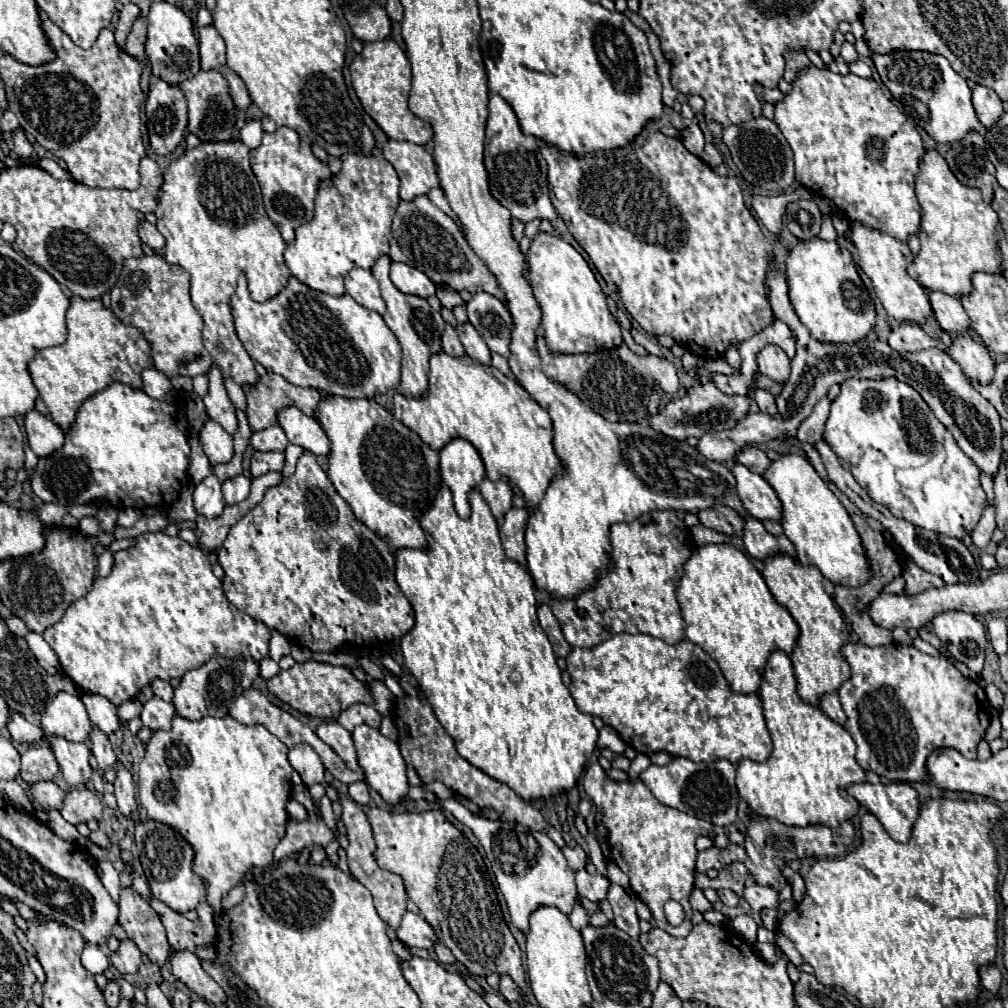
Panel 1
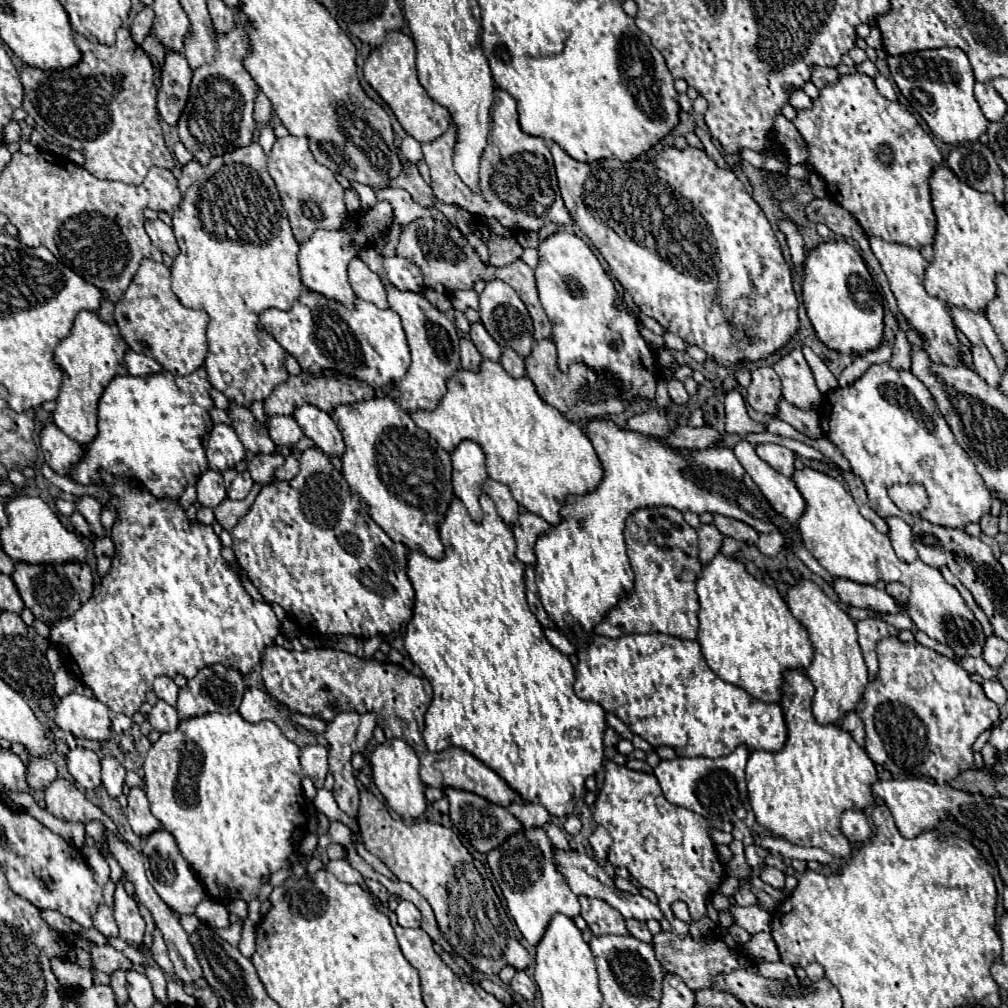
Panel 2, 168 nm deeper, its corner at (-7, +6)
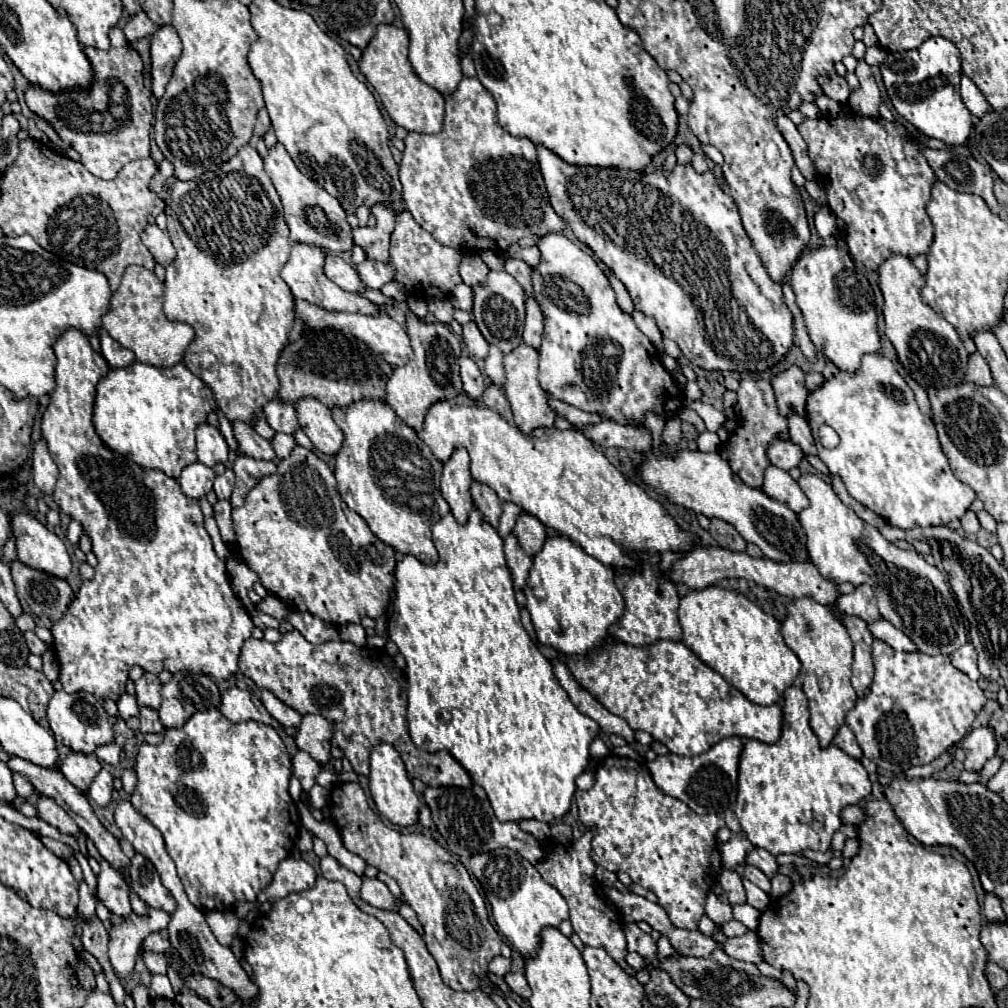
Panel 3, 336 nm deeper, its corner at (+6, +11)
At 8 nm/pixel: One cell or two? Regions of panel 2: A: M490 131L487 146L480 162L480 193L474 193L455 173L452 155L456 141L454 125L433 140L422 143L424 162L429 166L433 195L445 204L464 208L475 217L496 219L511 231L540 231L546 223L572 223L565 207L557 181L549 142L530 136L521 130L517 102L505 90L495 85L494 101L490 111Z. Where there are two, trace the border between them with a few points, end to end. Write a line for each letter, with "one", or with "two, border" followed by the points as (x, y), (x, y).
A: one

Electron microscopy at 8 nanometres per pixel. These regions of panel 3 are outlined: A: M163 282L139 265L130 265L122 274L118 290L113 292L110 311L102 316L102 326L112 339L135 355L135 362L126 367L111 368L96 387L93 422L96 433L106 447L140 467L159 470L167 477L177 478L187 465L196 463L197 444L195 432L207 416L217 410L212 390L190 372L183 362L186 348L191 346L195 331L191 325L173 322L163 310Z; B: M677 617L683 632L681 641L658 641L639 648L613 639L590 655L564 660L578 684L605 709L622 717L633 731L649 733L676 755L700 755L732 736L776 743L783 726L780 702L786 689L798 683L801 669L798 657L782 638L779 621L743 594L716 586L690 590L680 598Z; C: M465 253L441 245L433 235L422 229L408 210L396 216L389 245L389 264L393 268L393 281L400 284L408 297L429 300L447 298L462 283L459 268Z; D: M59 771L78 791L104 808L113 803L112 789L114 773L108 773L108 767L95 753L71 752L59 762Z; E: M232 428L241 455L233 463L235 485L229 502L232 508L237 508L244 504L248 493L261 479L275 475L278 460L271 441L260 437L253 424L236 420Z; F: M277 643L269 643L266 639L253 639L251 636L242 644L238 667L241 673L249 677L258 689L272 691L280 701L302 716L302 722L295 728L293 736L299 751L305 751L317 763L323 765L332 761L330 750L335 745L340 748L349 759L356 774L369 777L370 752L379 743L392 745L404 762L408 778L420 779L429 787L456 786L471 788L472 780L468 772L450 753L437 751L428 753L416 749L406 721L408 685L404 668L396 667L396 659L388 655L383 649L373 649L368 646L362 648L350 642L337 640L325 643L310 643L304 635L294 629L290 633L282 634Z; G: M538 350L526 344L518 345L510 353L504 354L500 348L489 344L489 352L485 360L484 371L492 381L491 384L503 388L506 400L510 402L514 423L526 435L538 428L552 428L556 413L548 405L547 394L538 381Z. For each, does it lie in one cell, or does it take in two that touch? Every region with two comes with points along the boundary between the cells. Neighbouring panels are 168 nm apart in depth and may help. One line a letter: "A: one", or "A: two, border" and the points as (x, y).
A: two, border (135, 361), (138, 360), (153, 366), (163, 367), (182, 362)
B: two, border (680, 641), (749, 700), (763, 705), (779, 703)
C: one
D: two, border (104, 765), (90, 783), (86, 794)
E: two, border (241, 454), (248, 454), (254, 458), (263, 458), (276, 462)
F: two, border (303, 716), (306, 713), (321, 714), (332, 725), (330, 740), (332, 744)
G: two, border (504, 354), (505, 380), (503, 388)

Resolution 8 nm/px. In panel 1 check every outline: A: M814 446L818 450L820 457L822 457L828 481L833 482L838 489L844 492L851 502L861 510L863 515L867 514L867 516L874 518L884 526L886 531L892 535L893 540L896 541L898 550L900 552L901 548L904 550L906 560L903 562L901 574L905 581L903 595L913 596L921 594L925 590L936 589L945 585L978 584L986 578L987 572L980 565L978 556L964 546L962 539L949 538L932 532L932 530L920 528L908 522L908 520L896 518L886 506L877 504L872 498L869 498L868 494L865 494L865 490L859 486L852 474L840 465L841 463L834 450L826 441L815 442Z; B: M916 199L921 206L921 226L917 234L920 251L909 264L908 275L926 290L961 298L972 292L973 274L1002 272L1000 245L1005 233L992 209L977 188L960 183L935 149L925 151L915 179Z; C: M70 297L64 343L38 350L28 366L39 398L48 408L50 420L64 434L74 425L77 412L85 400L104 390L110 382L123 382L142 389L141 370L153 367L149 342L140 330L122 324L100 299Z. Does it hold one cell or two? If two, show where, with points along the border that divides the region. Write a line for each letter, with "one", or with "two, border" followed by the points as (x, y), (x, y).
A: two, border (906, 560), (913, 561), (923, 569), (934, 573), (945, 584)
B: one
C: one

